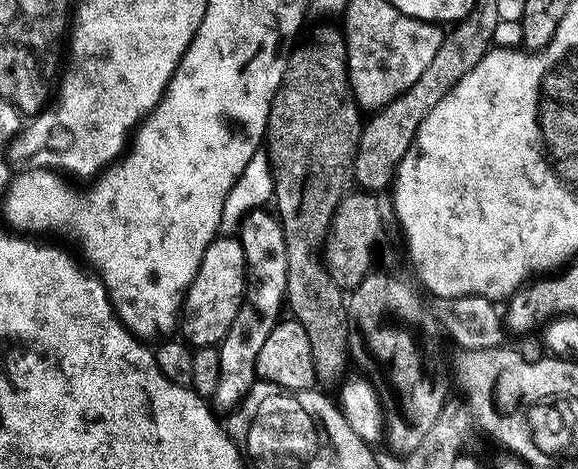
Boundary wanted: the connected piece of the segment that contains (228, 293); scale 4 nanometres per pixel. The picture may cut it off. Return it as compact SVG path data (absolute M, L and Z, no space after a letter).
M238 239L212 240L201 258L201 266L187 287L181 305L182 339L196 349L218 345L225 338L229 326L233 326L233 318L237 318L239 308L245 299L247 282L247 263L243 247Z

